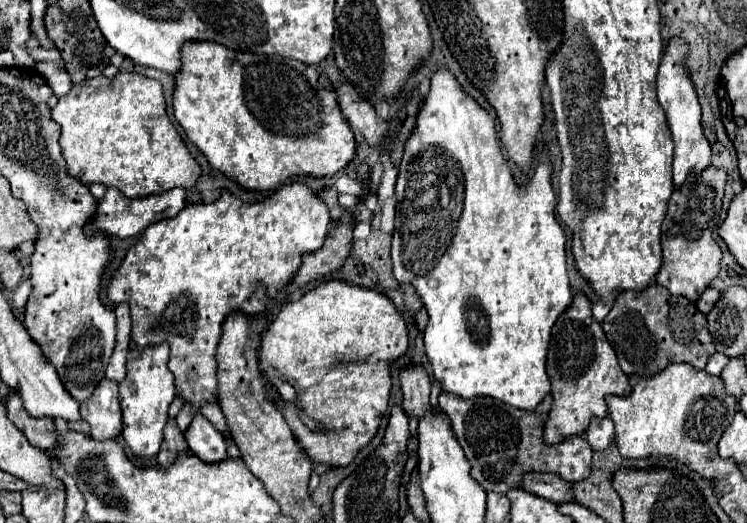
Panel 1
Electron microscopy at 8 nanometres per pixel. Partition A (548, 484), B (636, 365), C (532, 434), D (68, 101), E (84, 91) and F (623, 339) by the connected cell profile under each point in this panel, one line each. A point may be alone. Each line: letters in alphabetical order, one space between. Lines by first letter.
A
B F
C
D E

